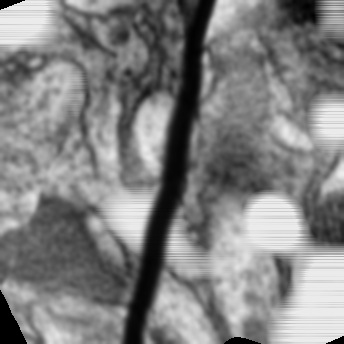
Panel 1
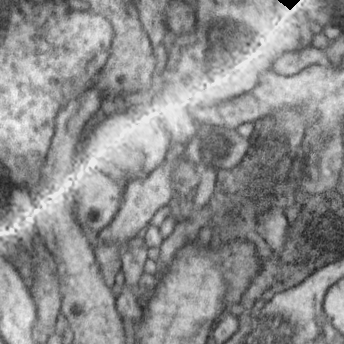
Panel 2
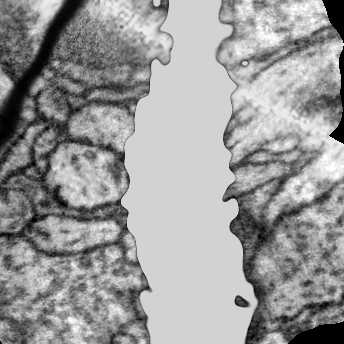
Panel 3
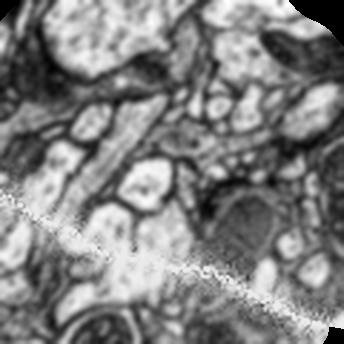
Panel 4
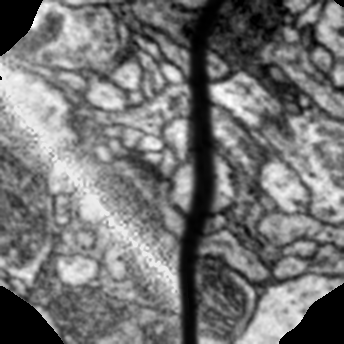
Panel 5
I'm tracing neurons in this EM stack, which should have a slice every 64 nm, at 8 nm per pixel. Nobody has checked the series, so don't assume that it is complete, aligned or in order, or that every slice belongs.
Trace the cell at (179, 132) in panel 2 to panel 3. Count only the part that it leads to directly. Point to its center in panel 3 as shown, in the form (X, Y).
(44, 144)

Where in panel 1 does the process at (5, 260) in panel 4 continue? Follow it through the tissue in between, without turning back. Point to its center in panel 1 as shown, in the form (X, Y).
(103, 115)

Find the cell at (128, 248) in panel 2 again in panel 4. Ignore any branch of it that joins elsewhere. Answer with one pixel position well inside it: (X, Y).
(247, 115)

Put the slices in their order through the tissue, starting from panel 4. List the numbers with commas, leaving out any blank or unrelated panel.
4, 5, 3, 1, 2

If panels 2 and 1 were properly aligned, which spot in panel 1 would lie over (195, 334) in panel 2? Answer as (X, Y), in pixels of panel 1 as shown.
(262, 259)

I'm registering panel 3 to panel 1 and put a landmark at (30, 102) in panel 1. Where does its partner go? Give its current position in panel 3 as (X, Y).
(14, 280)

